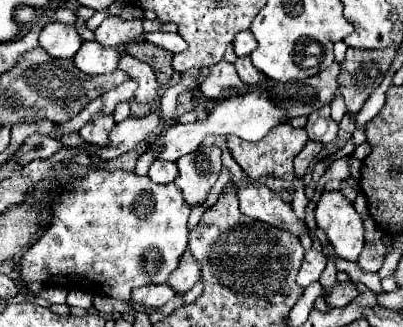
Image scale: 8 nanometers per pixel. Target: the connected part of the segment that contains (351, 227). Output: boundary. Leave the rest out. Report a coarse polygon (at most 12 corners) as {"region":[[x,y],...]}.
{"region":[[323,192],[317,226],[335,254],[357,260],[363,220],[341,192]]}

